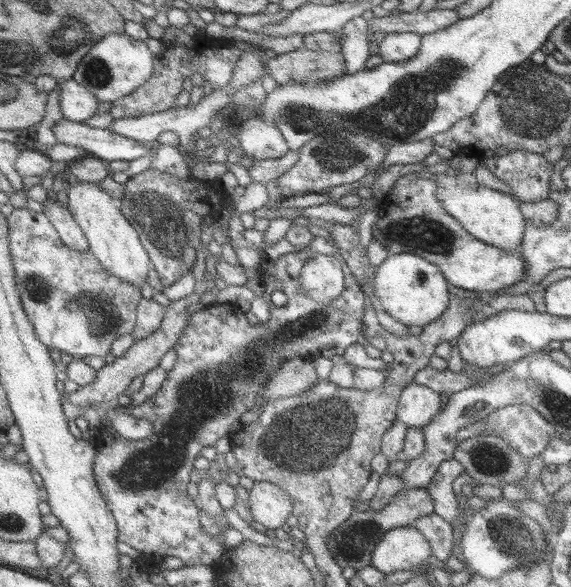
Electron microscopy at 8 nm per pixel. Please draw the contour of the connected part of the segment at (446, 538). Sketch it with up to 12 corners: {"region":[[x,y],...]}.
{"region":[[438,514],[413,519],[438,561],[454,550],[453,525]]}

